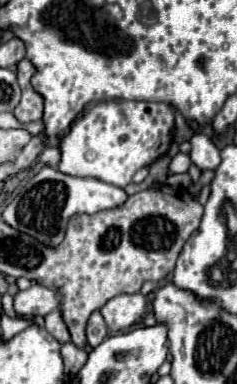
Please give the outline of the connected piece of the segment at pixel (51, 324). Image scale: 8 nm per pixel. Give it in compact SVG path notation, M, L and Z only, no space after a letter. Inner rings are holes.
M51 311L51 313L45 317L45 329L47 329L59 343L71 341L69 331L67 331L67 325L63 323L61 311Z

